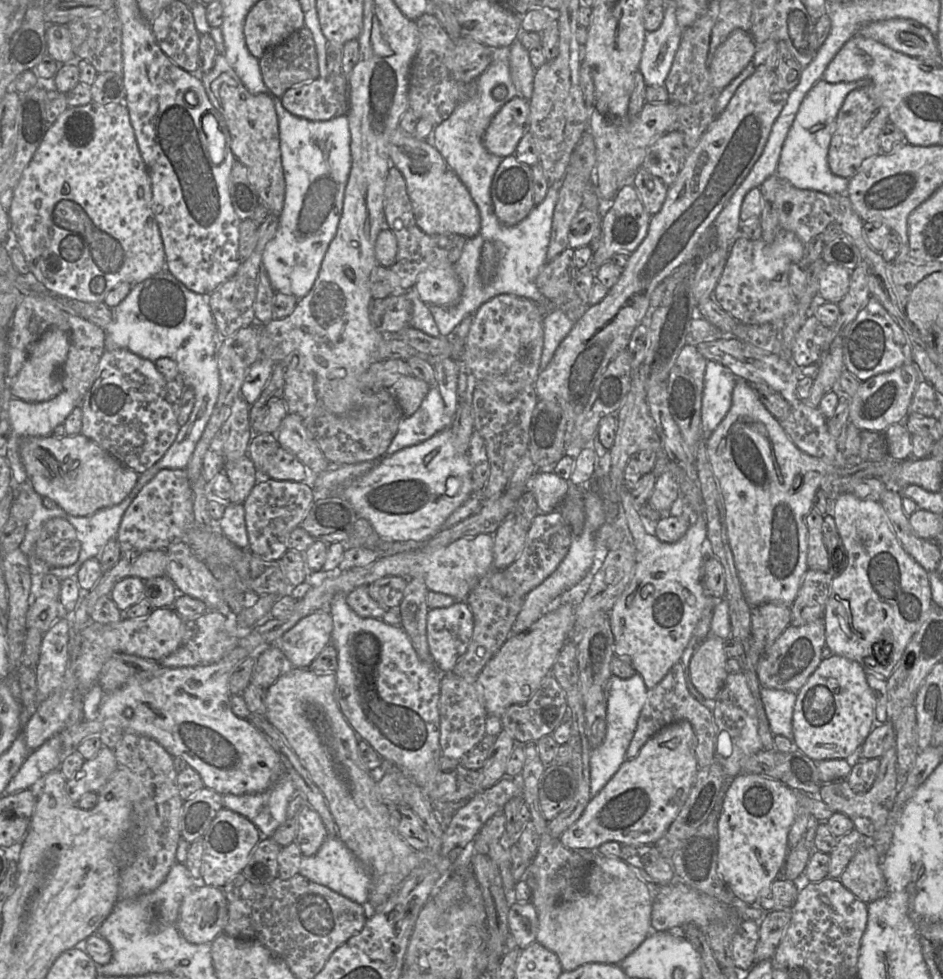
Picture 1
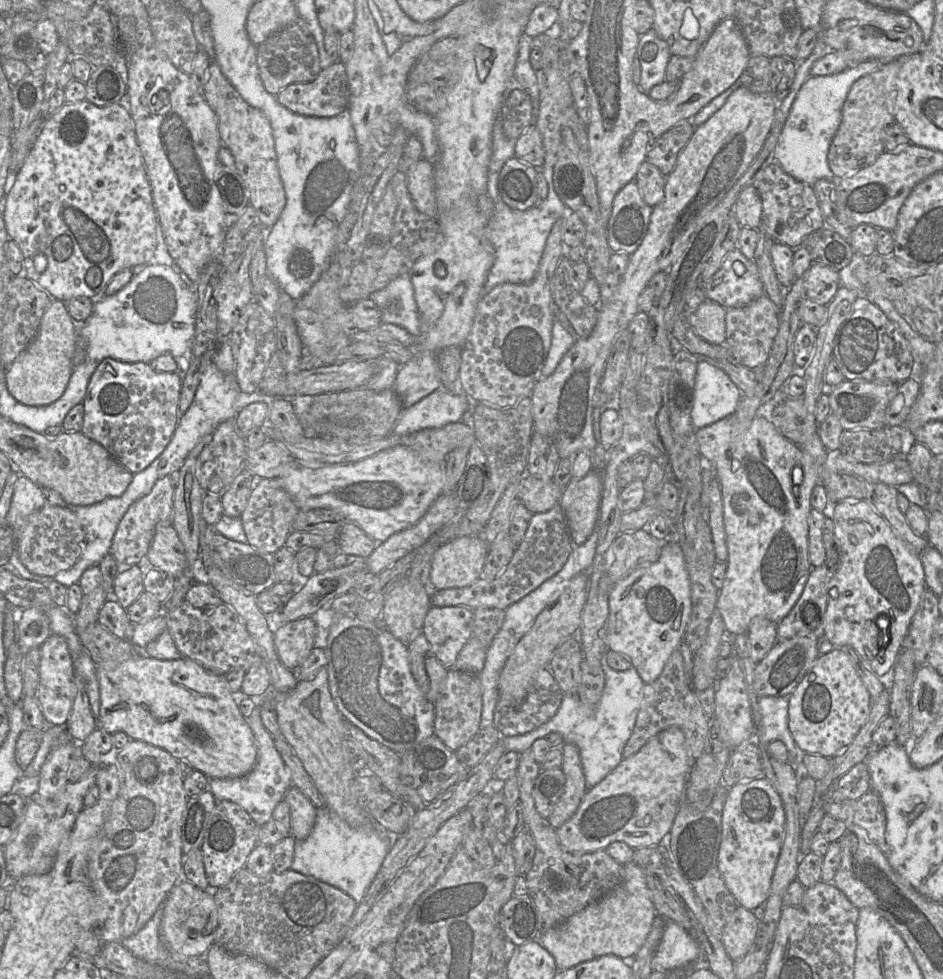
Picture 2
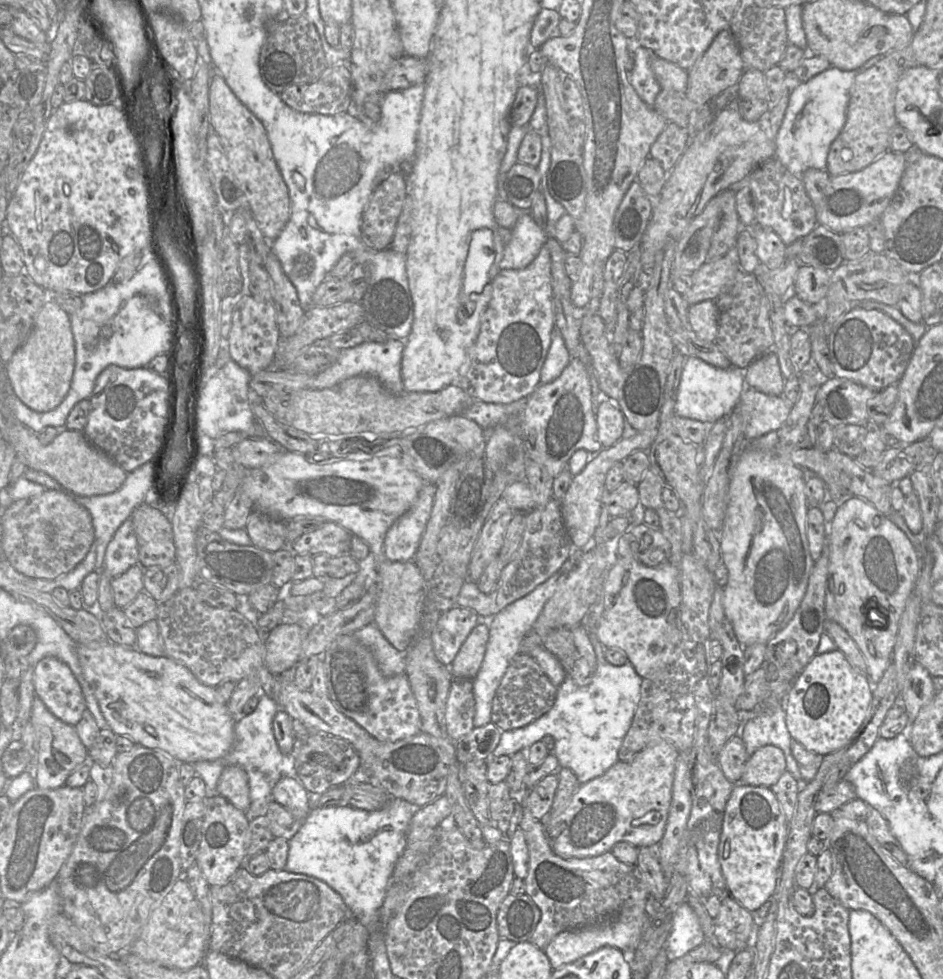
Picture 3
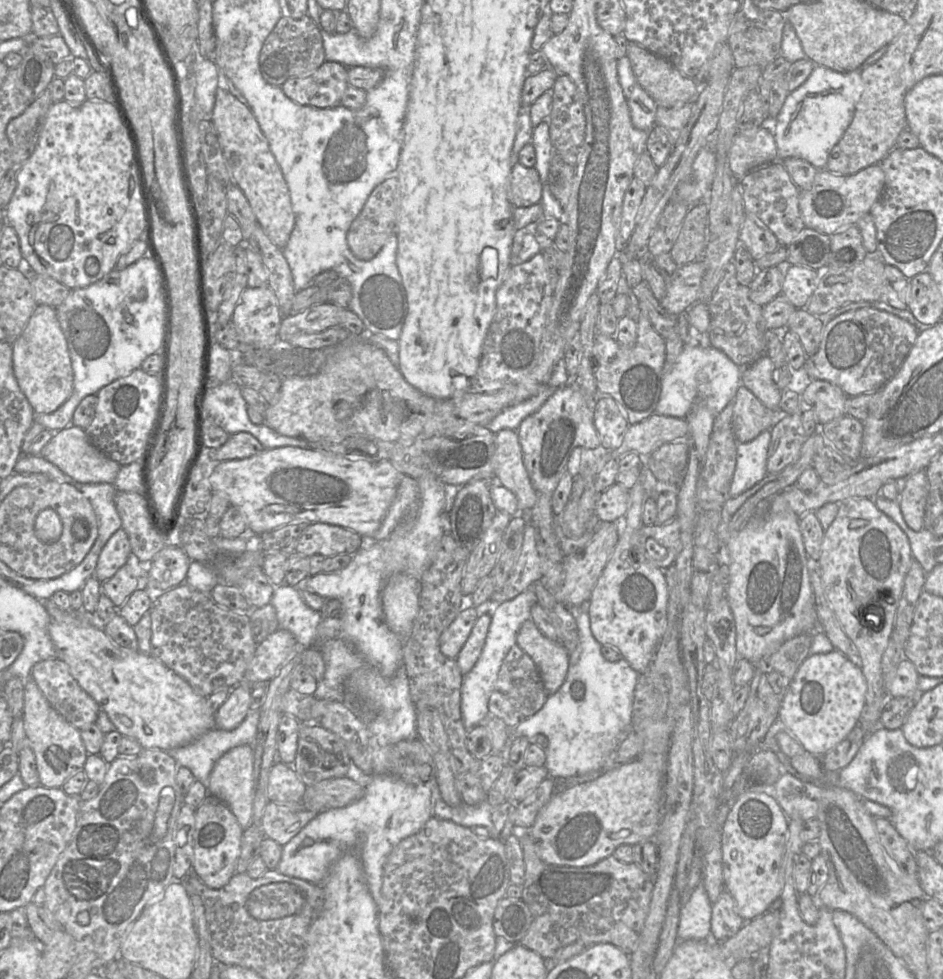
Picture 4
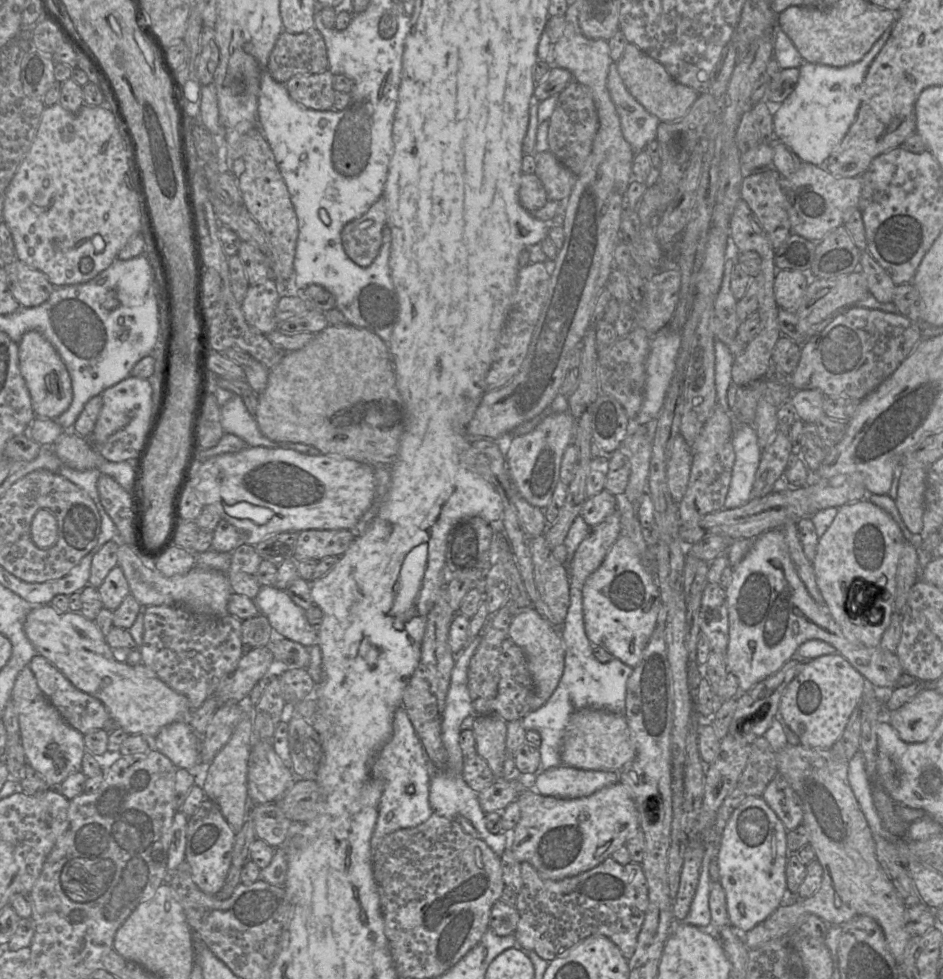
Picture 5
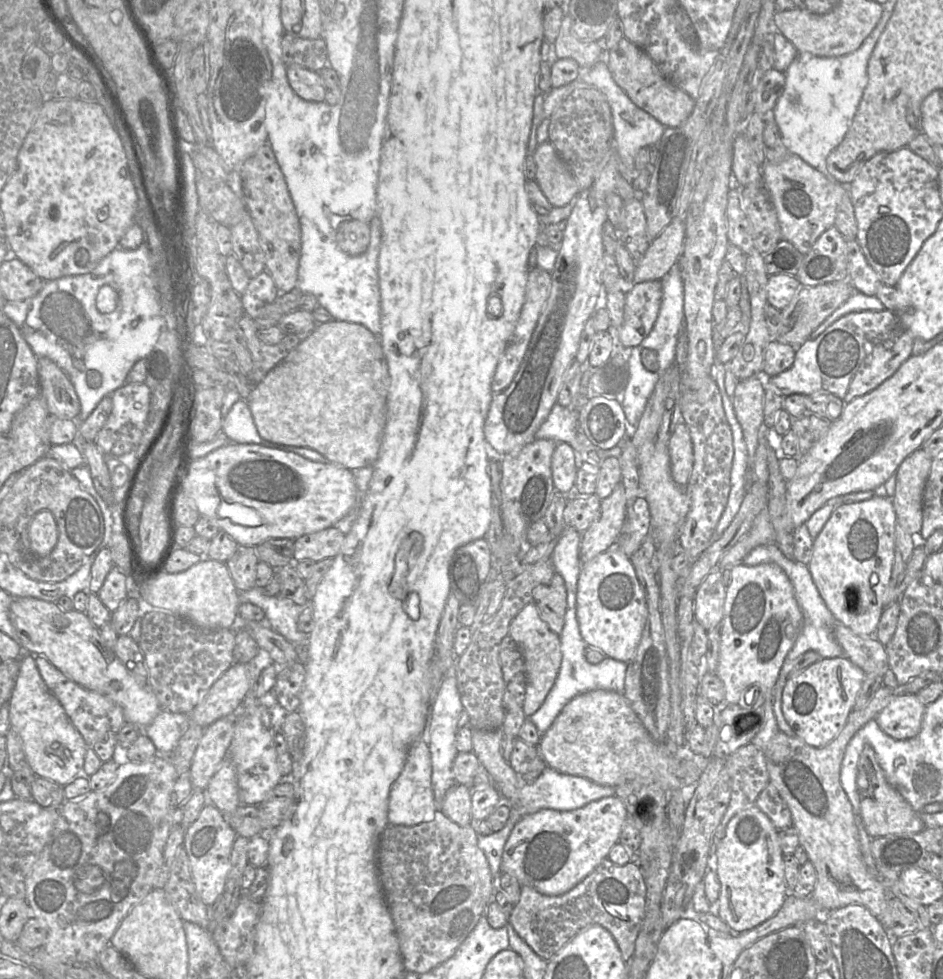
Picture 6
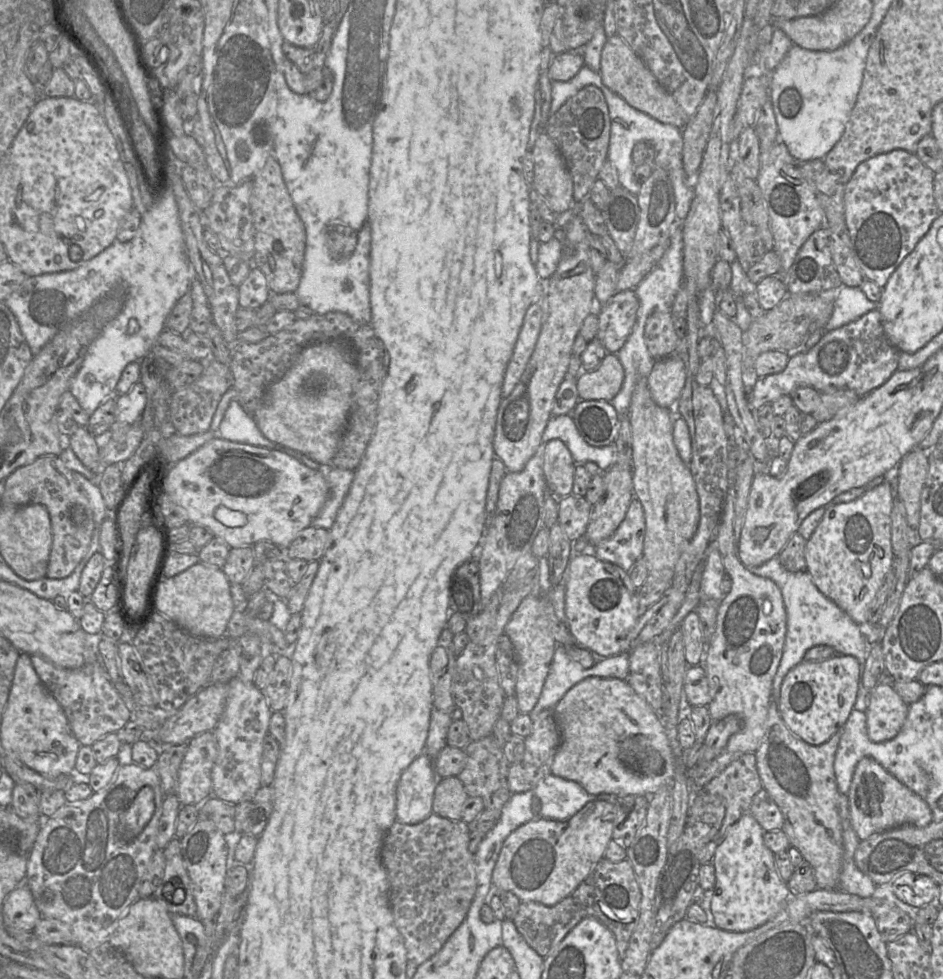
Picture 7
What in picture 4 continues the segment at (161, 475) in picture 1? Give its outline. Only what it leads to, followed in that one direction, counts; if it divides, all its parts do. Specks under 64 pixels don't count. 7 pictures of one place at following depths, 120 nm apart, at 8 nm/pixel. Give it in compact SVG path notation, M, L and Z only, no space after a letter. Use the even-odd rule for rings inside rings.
M120 528L103 547L95 569L94 576L99 582L109 580L125 565L132 556L131 546L126 532Z

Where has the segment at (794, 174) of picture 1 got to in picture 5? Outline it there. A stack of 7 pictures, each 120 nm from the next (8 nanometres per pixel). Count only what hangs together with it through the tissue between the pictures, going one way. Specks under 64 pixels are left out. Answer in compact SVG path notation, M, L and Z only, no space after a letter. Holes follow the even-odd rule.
M891 25L874 43L872 48L858 62L845 67L832 67L823 64L804 62L799 67L799 79L794 91L782 102L778 111L773 115L774 135L785 143L803 162L816 166L827 164L827 159L839 146L856 119L866 83L867 70L887 42L893 25Z

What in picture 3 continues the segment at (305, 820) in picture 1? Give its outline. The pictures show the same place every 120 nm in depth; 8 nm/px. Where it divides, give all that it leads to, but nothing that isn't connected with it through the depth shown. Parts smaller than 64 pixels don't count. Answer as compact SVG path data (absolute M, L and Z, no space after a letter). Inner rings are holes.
M282 776L273 787L272 797L296 818L306 819L311 811L306 790L294 778Z

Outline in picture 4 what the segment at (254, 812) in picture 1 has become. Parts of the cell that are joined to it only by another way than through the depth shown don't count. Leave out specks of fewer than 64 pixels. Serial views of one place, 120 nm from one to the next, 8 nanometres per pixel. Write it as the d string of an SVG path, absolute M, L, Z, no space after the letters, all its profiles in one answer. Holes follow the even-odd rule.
M249 709L243 722L234 730L213 728L191 743L166 751L179 765L188 768L206 787L215 763L234 747L253 744L258 733L260 710Z

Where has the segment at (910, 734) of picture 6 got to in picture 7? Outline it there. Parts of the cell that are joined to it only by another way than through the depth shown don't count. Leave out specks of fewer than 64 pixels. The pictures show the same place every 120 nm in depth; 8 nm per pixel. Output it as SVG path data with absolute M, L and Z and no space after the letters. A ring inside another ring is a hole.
M879 683L869 694L865 711L868 738L875 743L893 739L908 714L907 705L892 685Z

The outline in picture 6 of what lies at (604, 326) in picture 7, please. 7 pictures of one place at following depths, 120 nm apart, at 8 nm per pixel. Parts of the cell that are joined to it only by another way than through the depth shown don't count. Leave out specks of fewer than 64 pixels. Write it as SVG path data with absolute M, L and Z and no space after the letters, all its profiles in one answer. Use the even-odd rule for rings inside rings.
M652 280L626 285L624 293L624 320L614 330L614 336L616 342L632 348L639 345L654 327L663 296L662 282Z

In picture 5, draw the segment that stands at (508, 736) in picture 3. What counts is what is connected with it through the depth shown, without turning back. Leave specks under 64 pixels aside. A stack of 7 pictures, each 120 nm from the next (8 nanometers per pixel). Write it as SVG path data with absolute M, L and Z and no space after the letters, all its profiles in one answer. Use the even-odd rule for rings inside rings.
M571 585L570 604L559 634L565 650L564 672L560 682L545 704L537 710L530 711L521 719L526 731L535 730L540 734L541 745L538 747L541 758L540 770L562 765L562 744L571 716L576 711L593 708L625 716L626 685L633 671L633 668L617 658L601 663L594 657L593 645L585 633L581 589Z

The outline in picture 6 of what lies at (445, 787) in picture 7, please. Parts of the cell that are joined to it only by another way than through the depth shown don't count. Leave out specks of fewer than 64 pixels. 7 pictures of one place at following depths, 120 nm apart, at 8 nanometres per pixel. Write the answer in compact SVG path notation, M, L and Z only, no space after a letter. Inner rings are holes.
M456 783L447 790L439 809L460 826L473 826L471 794L471 788Z

